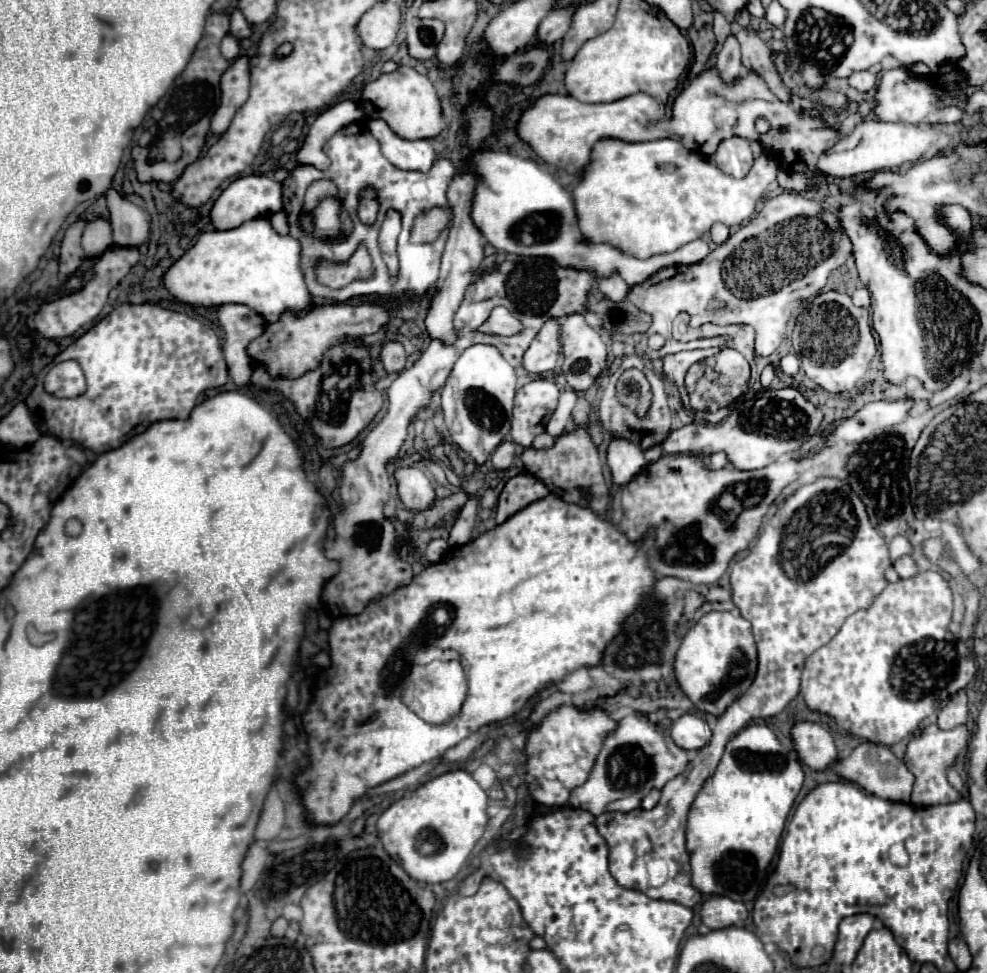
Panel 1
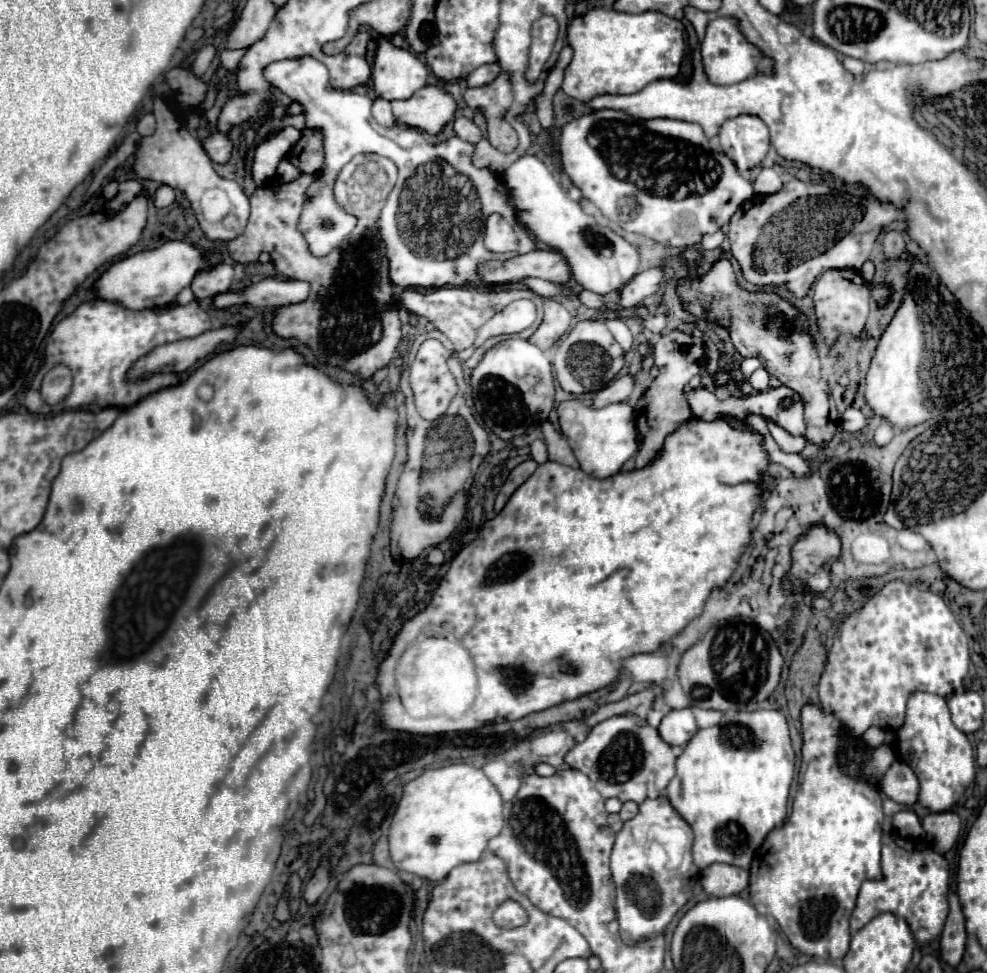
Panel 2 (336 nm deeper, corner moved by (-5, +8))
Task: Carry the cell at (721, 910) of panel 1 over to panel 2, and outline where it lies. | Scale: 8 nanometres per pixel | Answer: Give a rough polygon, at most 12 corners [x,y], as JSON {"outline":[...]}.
{"outline":[[731,864],[701,872],[709,896],[741,894],[749,872]]}

